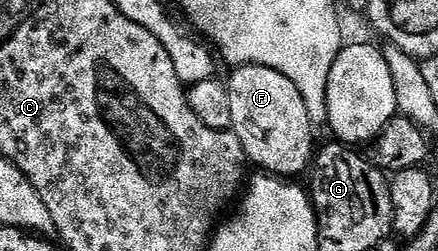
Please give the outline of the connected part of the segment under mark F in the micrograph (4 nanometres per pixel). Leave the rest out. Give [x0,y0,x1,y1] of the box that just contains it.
[228,64,316,178]

